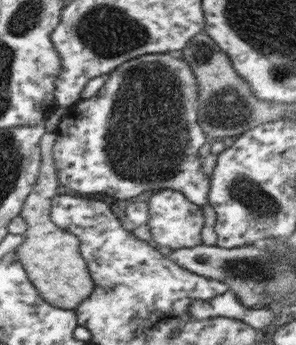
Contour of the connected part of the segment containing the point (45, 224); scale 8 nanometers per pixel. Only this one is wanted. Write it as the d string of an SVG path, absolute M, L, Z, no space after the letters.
M45 132L40 139L41 167L38 180L25 198L20 216L26 221L28 228L23 234L26 238L16 247L18 260L24 265L29 281L41 294L41 299L59 309L74 310L87 300L93 293L94 281L90 276L87 262L80 252L80 241L65 237L61 228L58 228L50 218L52 199L57 195L60 183L53 163L53 146L56 132Z

